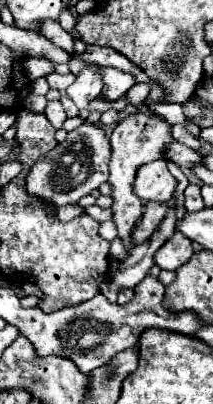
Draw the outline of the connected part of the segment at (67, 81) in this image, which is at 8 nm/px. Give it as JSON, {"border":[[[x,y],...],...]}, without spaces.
{"border":[[[49,73],[47,77],[47,83],[51,89],[57,89],[57,91],[65,91],[73,81],[75,81],[75,75],[73,73],[67,73],[67,75],[59,75],[59,73]]]}

